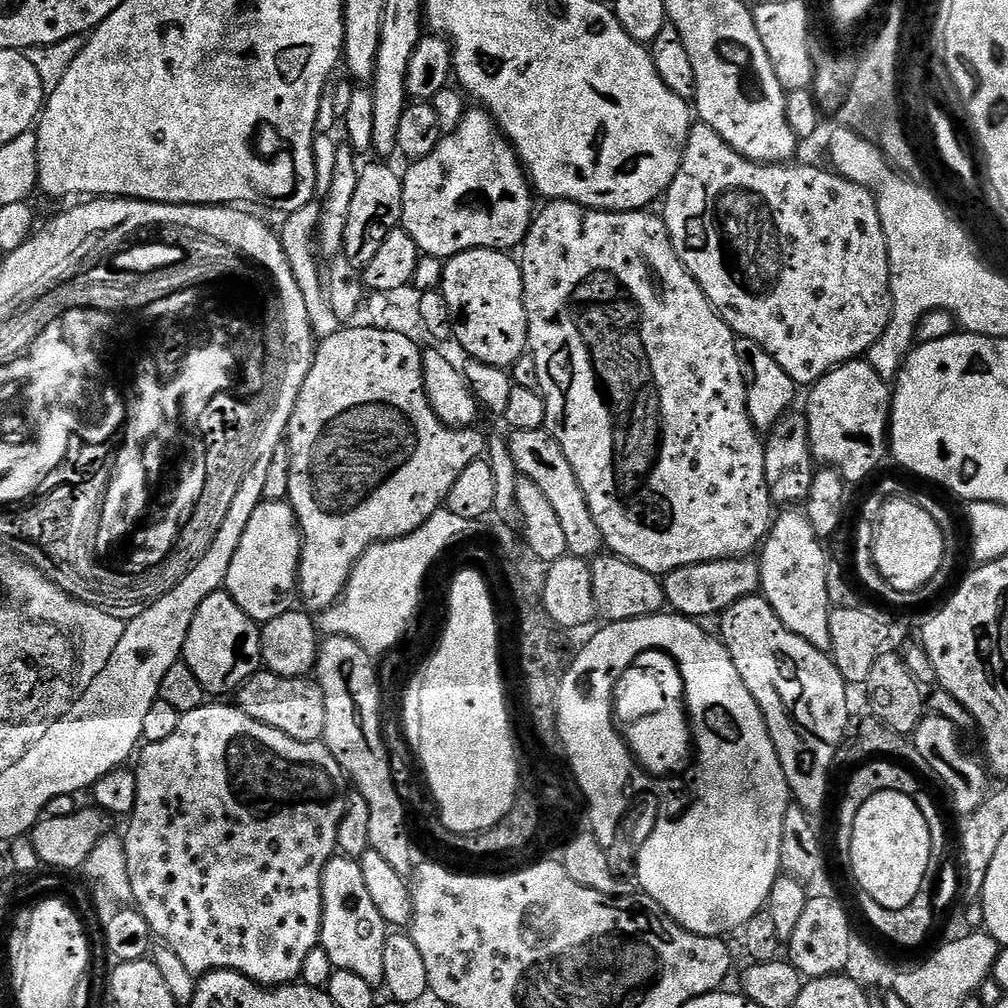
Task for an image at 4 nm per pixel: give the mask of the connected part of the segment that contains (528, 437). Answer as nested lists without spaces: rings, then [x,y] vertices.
[[[547,427],[525,432],[511,433],[508,449],[516,463],[517,473],[524,480],[534,482],[550,501],[558,522],[562,525],[566,537],[568,555],[577,556],[586,561],[601,555],[604,539],[598,530],[598,522],[594,522],[594,514],[590,514],[590,506],[586,502],[586,494],[582,494],[582,486],[578,486],[578,478],[574,478],[574,470],[570,466],[566,454],[562,454],[562,446],[548,433]]]

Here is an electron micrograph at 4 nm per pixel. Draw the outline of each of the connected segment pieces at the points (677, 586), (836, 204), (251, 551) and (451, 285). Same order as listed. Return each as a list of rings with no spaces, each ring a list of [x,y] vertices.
[[[751,555],[725,560],[711,560],[701,564],[682,566],[667,573],[662,580],[667,607],[673,613],[689,618],[719,617],[734,602],[760,592],[760,565]]]
[[[699,122],[693,123],[688,131],[688,141],[682,154],[682,162],[674,182],[663,197],[664,212],[662,219],[668,228],[674,250],[678,258],[690,270],[690,274],[702,286],[706,298],[716,307],[716,312],[732,327],[737,337],[758,342],[797,386],[811,386],[822,379],[831,368],[845,364],[847,360],[863,357],[882,338],[886,326],[890,326],[892,317],[892,275],[888,261],[888,243],[882,230],[882,218],[878,214],[878,202],[875,194],[868,188],[850,182],[846,177],[827,167],[815,168],[812,164],[760,164],[750,161],[736,153],[710,126]]]
[[[264,500],[258,510],[254,510],[250,522],[246,522],[246,534],[242,534],[238,550],[234,550],[234,562],[230,562],[226,581],[226,591],[234,598],[234,602],[238,602],[238,606],[242,606],[250,619],[257,622],[273,620],[293,607],[292,596],[294,600],[298,588],[301,543],[300,524],[296,521],[296,512],[291,504],[283,500]]]
[[[479,248],[452,257],[444,266],[444,283],[442,291],[446,298],[446,306],[450,306],[452,334],[455,343],[464,347],[464,356],[486,362],[490,366],[511,369],[520,356],[525,355],[528,348],[528,319],[524,305],[524,283],[520,273],[520,265],[512,260],[507,251],[494,248]]]

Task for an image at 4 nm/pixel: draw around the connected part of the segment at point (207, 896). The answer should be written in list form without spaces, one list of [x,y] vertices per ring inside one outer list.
[[[206,702],[198,710],[190,710],[183,713],[178,722],[178,730],[174,730],[174,734],[170,734],[170,738],[166,738],[162,742],[154,742],[153,744],[145,743],[139,749],[138,760],[139,756],[140,765],[135,765],[134,768],[136,781],[138,782],[138,798],[136,799],[132,815],[127,821],[127,824],[129,823],[128,833],[123,833],[122,839],[124,842],[124,853],[126,854],[128,877],[130,878],[130,888],[132,890],[132,900],[135,907],[142,914],[142,918],[146,918],[146,922],[152,928],[153,937],[163,947],[174,950],[174,954],[178,954],[178,958],[186,965],[186,970],[190,970],[190,974],[197,978],[204,976],[207,972],[234,970],[250,978],[256,984],[265,986],[279,986],[299,981],[302,974],[302,965],[306,963],[306,954],[310,954],[310,950],[317,948],[320,943],[320,927],[322,926],[322,874],[324,873],[325,866],[332,861],[332,857],[337,855],[338,828],[342,826],[342,818],[348,812],[350,781],[344,774],[344,768],[338,766],[334,754],[330,754],[330,750],[322,742],[298,742],[294,738],[290,738],[290,734],[282,734],[282,730],[274,730],[274,726],[266,726],[262,722],[250,718],[250,714],[246,714],[240,707],[232,705],[231,708],[228,702]]]

